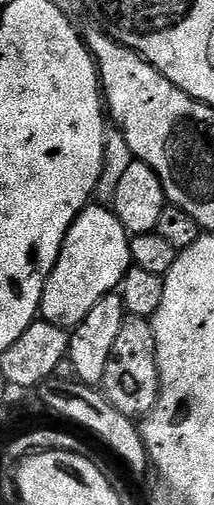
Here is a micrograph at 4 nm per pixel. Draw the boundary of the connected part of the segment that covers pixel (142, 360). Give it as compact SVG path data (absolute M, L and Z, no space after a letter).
M129 316L121 324L121 333L113 343L113 352L105 367L101 393L117 412L132 420L142 419L155 407L155 401L159 399L159 369L155 333L148 319Z

